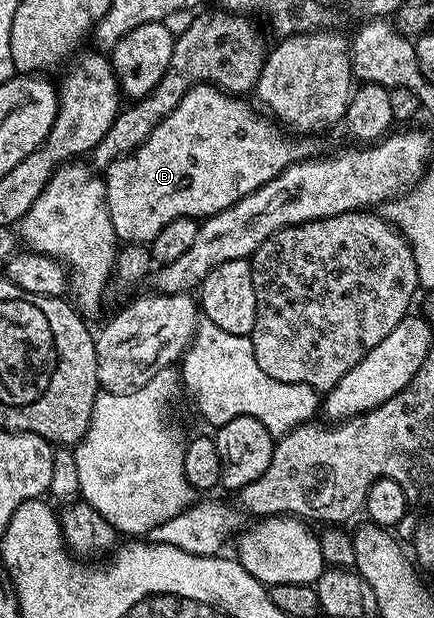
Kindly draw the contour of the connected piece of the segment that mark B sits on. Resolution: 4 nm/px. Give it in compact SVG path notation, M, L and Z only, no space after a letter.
M197 84L191 90L187 90L187 94L183 94L179 106L175 106L175 110L171 110L171 114L167 114L167 118L163 118L163 122L159 122L159 126L155 126L155 130L151 130L151 134L137 149L128 152L126 156L120 156L115 162L111 162L108 168L104 169L103 179L107 194L107 210L111 214L111 226L115 226L118 241L148 245L155 238L155 234L159 234L159 230L163 230L163 226L167 226L167 222L175 222L175 218L187 218L188 216L204 218L219 214L223 210L227 210L227 206L235 206L235 202L239 202L239 198L243 198L254 192L259 186L271 182L271 178L278 176L290 164L318 155L317 144L313 141L316 139L293 138L297 140L288 140L284 136L286 133L268 115L260 114L261 116L257 116L258 109L252 103L249 105L245 100L248 99L237 94L222 92L220 88L214 88L212 84Z

